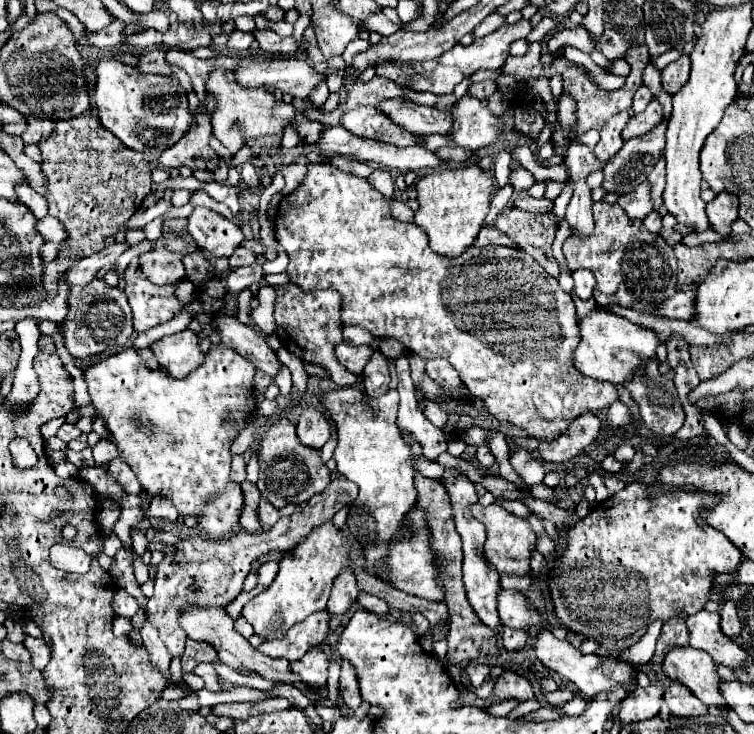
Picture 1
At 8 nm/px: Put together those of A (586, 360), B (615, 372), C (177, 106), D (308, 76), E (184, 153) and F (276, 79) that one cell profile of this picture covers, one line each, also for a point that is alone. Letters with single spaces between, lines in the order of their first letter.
A B
C
D F
E

